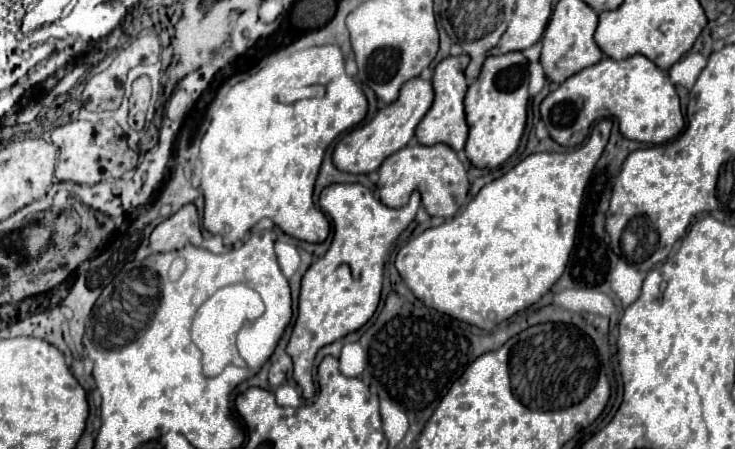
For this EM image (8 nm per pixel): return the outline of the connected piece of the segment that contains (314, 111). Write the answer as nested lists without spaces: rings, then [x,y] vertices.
[[[315,46],[275,60],[257,74],[235,84],[213,114],[211,126],[201,140],[201,192],[205,196],[203,226],[223,236],[227,246],[243,236],[263,218],[273,220],[285,234],[305,242],[325,242],[329,220],[315,210],[313,192],[317,172],[327,146],[345,130],[355,128],[367,116],[363,90],[347,76],[339,46]]]

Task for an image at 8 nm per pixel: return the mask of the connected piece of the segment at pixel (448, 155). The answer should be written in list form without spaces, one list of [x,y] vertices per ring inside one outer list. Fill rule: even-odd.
[[[435,144],[435,146],[405,146],[403,150],[391,154],[381,166],[379,166],[379,182],[377,192],[385,206],[389,208],[401,208],[409,202],[409,196],[413,190],[421,192],[421,202],[429,216],[441,216],[449,218],[453,216],[465,202],[469,192],[469,180],[467,172],[457,158],[455,150],[447,144]]]

